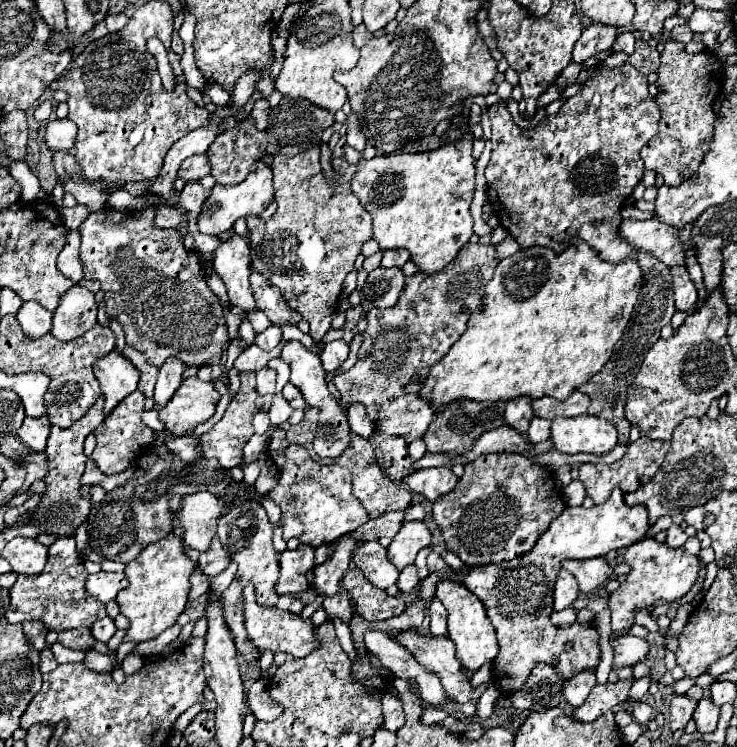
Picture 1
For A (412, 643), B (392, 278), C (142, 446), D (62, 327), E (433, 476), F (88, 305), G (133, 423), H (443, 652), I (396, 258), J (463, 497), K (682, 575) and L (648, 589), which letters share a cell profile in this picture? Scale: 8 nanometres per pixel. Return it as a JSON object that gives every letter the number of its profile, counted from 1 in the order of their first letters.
{"A":1,"B":2,"C":3,"D":4,"E":5,"F":4,"G":3,"H":1,"I":6,"J":7,"K":8,"L":8}

